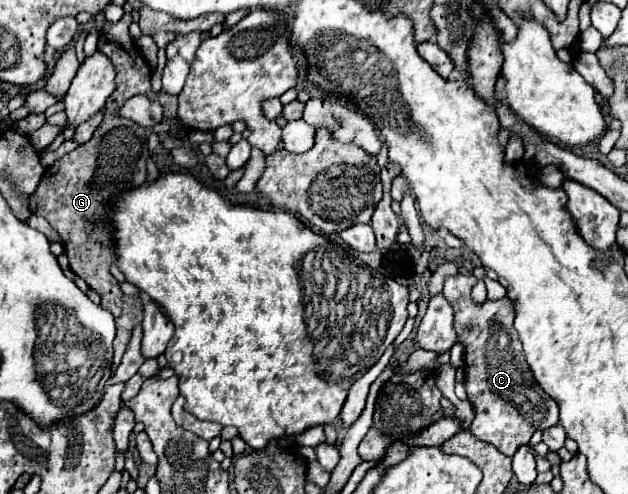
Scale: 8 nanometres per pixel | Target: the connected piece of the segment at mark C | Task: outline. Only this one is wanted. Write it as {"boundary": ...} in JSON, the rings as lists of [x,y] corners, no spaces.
{"boundary":[[[455,274],[445,278],[443,288],[445,298],[455,310],[457,338],[465,346],[465,386],[469,402],[475,408],[470,431],[479,440],[497,446],[499,452],[513,456],[515,448],[527,444],[535,430],[543,432],[559,422],[559,408],[549,396],[545,396],[525,364],[521,342],[517,332],[513,332],[513,302],[501,298],[475,304],[471,300],[473,284],[475,276]]]}

